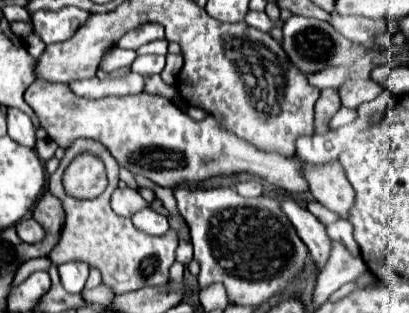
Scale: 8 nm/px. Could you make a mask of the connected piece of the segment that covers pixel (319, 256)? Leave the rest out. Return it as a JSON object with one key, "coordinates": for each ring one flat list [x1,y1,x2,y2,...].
{"coordinates":[[281,198,281,208,289,216,289,220,293,222,299,238,309,248,309,254,311,254,311,260,315,262,317,272,321,272,323,266,327,264,329,254,331,254,331,248,333,248,333,242,327,236,325,226,309,210,301,208,291,198]]}

